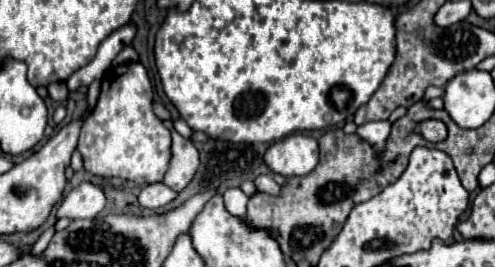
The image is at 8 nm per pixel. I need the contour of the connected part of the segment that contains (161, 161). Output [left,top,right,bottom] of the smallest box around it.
[77,62,171,184]

